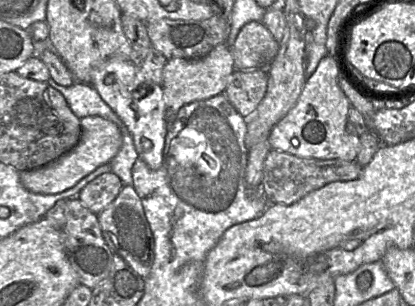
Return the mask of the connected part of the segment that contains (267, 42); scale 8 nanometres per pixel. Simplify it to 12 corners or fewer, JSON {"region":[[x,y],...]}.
{"region":[[260,21],[229,47],[238,70],[267,69],[279,43]]}

